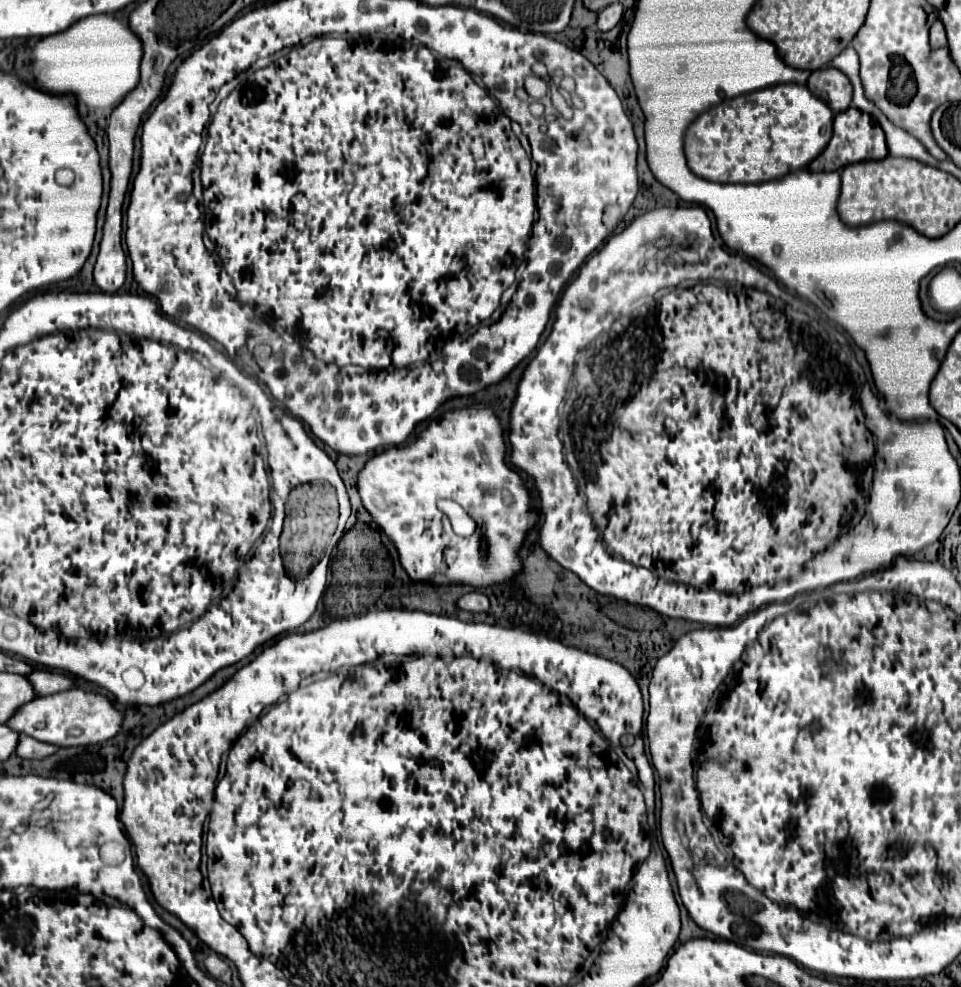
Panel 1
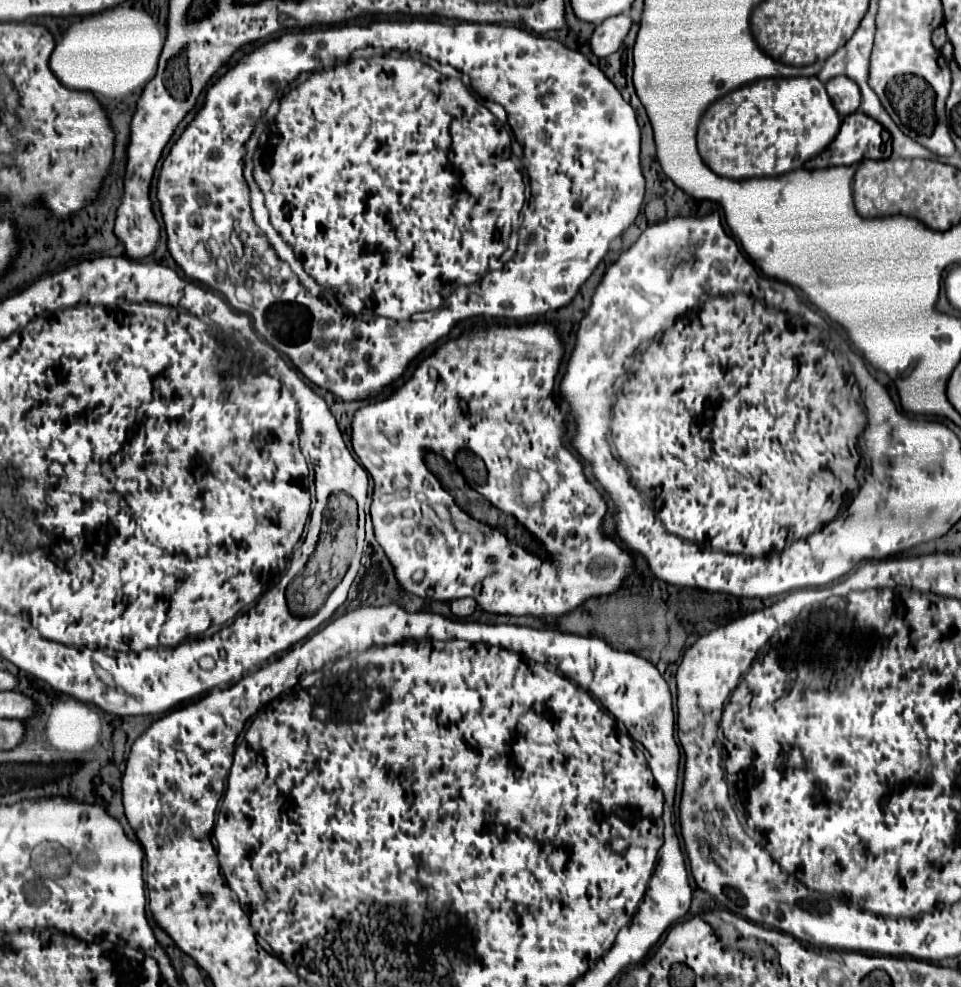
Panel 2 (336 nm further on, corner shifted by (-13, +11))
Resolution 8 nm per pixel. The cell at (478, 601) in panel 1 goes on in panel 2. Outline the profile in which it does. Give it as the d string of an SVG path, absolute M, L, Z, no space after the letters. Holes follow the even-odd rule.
M460 598L460 600L454 600L450 608L452 608L452 614L454 614L454 616L464 618L464 616L470 616L470 614L478 608L478 604L476 604L476 600L472 600L472 598Z

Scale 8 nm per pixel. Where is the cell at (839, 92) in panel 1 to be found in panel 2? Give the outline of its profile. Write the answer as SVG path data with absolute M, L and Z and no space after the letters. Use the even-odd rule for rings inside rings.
M844 76L830 78L826 82L826 90L840 116L848 116L850 112L856 112L860 108L860 88L858 84L854 84L854 80Z

